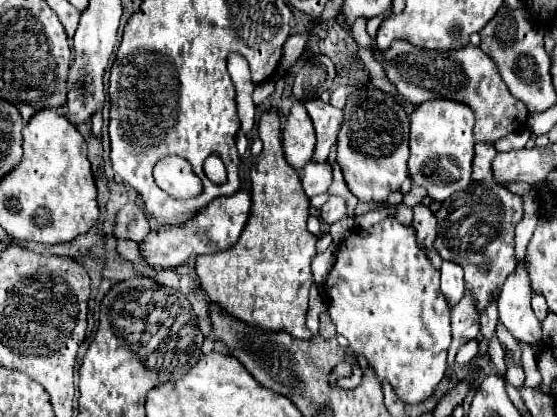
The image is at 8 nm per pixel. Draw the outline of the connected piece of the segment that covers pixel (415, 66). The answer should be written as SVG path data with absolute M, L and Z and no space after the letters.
M394 41L392 47L384 53L384 59L388 61L386 65L386 77L396 85L398 93L408 99L414 105L420 105L424 101L430 99L454 99L454 101L464 101L476 115L476 127L474 127L474 139L480 141L498 141L514 131L522 131L526 129L526 121L528 121L528 107L524 107L524 103L520 103L520 99L512 97L512 93L508 91L508 87L504 87L504 81L500 79L498 67L496 63L480 49L474 45L466 45L460 51L428 51L428 49L418 49L410 43L404 41Z

